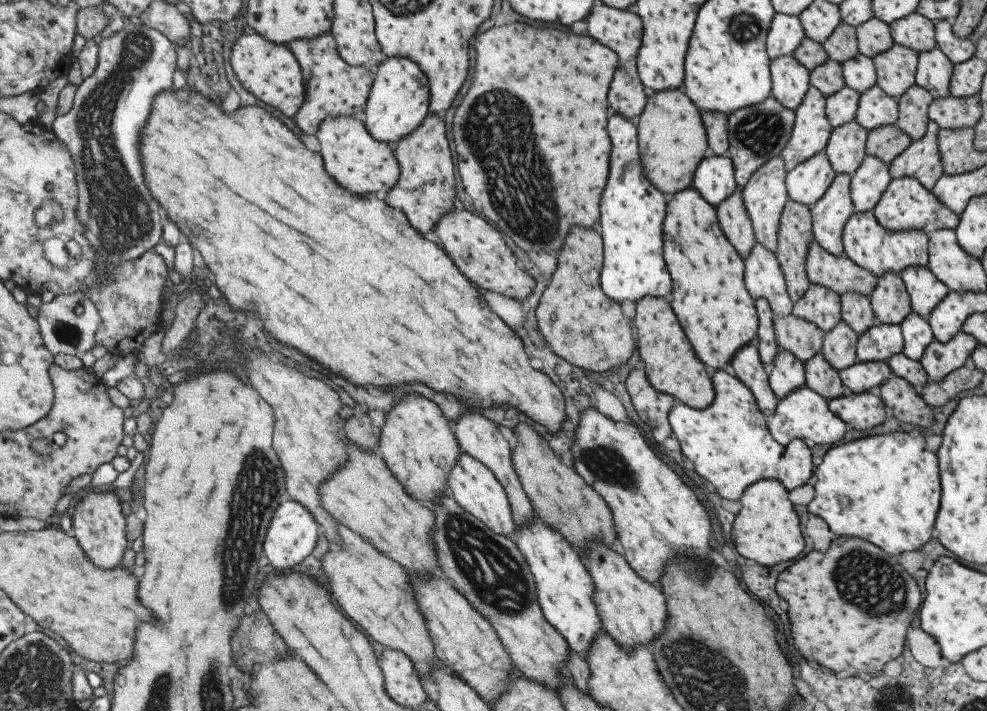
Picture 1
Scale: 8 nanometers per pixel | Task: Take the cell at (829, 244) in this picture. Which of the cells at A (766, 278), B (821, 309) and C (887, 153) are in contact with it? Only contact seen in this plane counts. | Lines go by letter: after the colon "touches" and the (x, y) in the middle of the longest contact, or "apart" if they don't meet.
A: apart
B: apart
C: apart

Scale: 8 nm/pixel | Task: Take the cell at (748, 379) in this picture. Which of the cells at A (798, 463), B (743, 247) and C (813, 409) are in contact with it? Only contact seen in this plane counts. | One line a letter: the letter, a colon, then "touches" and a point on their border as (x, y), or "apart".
A: touches (748, 389)
B: apart
C: touches (774, 408)

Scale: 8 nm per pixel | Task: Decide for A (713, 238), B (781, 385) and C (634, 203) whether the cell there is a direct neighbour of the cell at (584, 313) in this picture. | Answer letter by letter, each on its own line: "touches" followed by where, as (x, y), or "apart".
A: apart
B: apart
C: touches (600, 267)

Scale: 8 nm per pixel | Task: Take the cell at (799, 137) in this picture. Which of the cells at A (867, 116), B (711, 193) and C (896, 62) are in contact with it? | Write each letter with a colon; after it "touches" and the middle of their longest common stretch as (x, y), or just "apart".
A: apart
B: apart
C: apart

